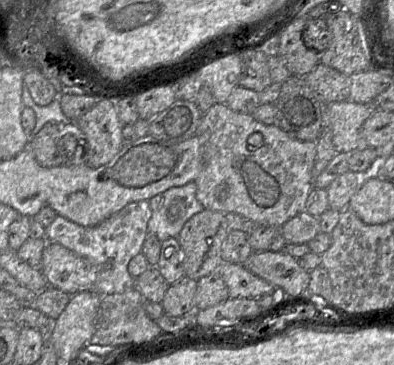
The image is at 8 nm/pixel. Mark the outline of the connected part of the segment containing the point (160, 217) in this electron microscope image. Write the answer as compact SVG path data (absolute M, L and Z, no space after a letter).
M196 181L181 187L173 187L149 200L152 216L148 222L148 233L155 234L163 242L172 237L178 237L184 225L196 214L205 210L197 199Z

